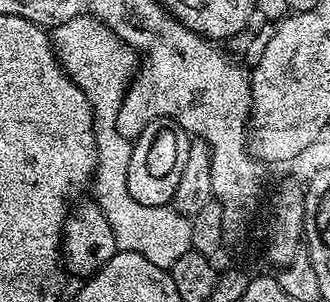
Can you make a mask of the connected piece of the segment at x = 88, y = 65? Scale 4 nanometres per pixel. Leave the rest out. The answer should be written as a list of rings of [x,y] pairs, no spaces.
[[[75,17],[66,23],[55,26],[51,30],[52,48],[56,51],[56,58],[60,66],[64,68],[68,78],[86,95],[86,99],[92,108],[92,122],[94,123],[94,139],[96,140],[96,171],[92,175],[90,193],[93,193],[94,203],[106,215],[106,223],[110,223],[110,231],[114,231],[117,250],[134,255],[142,255],[142,259],[150,259],[160,269],[171,270],[182,255],[186,255],[192,249],[192,223],[183,213],[173,209],[171,204],[158,207],[146,207],[146,203],[138,203],[130,195],[128,186],[128,172],[130,171],[130,155],[133,142],[124,137],[118,131],[116,120],[118,111],[122,107],[122,99],[126,95],[133,77],[138,68],[138,54],[135,49],[128,46],[114,31],[110,31],[96,17]]]

